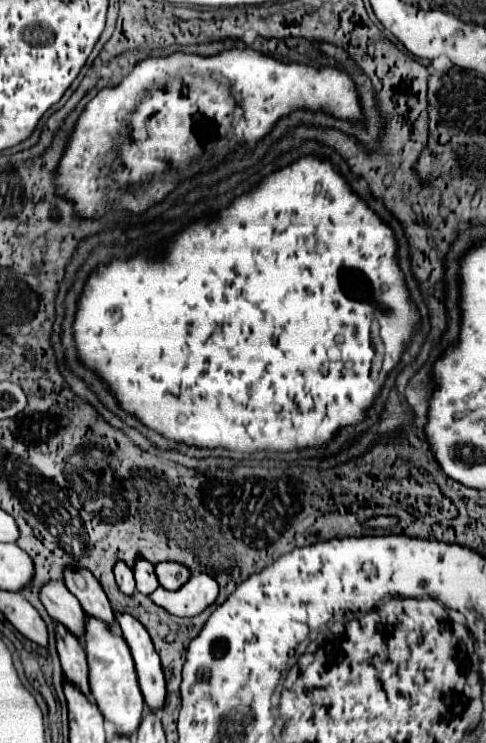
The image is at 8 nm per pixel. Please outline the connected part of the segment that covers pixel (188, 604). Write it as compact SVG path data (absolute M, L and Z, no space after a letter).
M192 573L186 585L170 593L168 589L156 589L150 599L176 617L196 617L218 597L218 583L208 573Z

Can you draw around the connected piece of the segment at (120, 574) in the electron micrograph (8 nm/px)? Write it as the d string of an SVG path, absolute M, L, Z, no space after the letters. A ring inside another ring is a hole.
M122 561L116 563L116 567L114 567L114 575L116 575L118 589L120 589L124 595L132 595L132 593L136 591L132 569L130 569L126 563L122 563Z

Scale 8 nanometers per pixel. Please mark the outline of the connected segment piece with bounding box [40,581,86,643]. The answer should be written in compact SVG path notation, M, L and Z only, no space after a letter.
M50 581L40 591L40 601L44 603L46 611L66 629L84 643L86 635L86 613L82 611L78 599L66 589L62 581Z

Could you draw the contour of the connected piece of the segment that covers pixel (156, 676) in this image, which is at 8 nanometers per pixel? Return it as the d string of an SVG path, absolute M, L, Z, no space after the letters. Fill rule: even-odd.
M118 613L116 617L130 647L144 701L150 709L162 709L166 703L166 679L152 639L146 633L144 625L140 625L140 621L130 617L128 613Z

